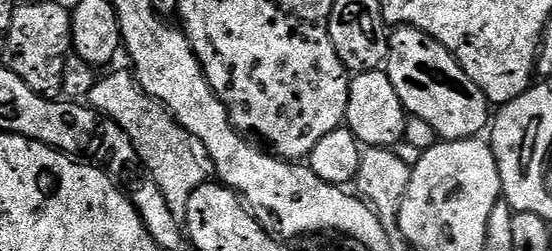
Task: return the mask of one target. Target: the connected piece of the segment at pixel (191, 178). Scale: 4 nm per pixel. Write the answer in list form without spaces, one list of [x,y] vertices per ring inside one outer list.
[[[129,70],[103,74],[90,91],[88,103],[98,114],[106,116],[128,133],[143,168],[150,172],[152,181],[160,185],[160,193],[164,193],[172,217],[185,220],[188,197],[192,197],[192,193],[196,193],[196,189],[200,189],[200,185],[212,175],[210,154],[201,141],[185,131],[173,115],[139,85]]]

